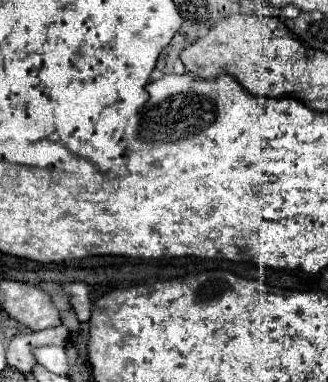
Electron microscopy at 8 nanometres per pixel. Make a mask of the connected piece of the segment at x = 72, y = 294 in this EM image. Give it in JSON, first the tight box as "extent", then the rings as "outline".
{"extent":[61,282,93,322],"outline":[[[61,282],[63,290],[69,294],[69,304],[79,322],[87,322],[93,310],[89,286],[85,282]]]}

